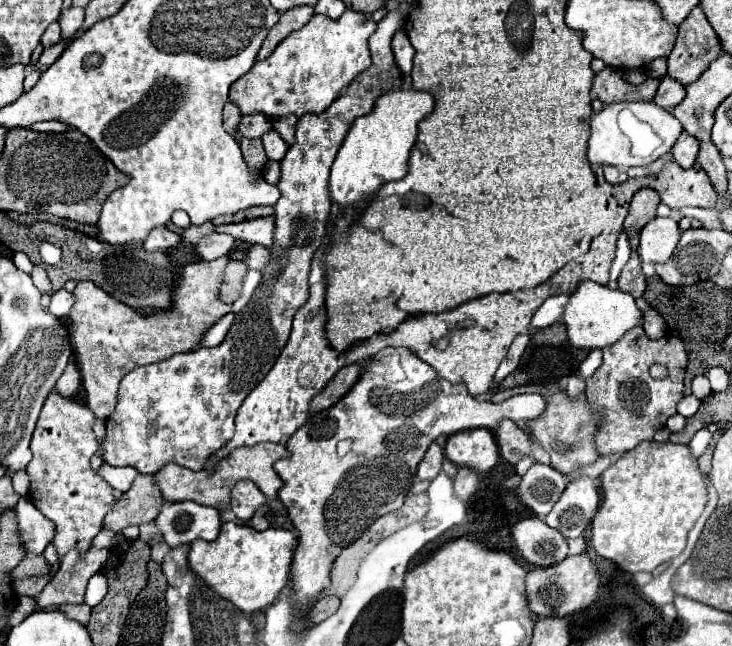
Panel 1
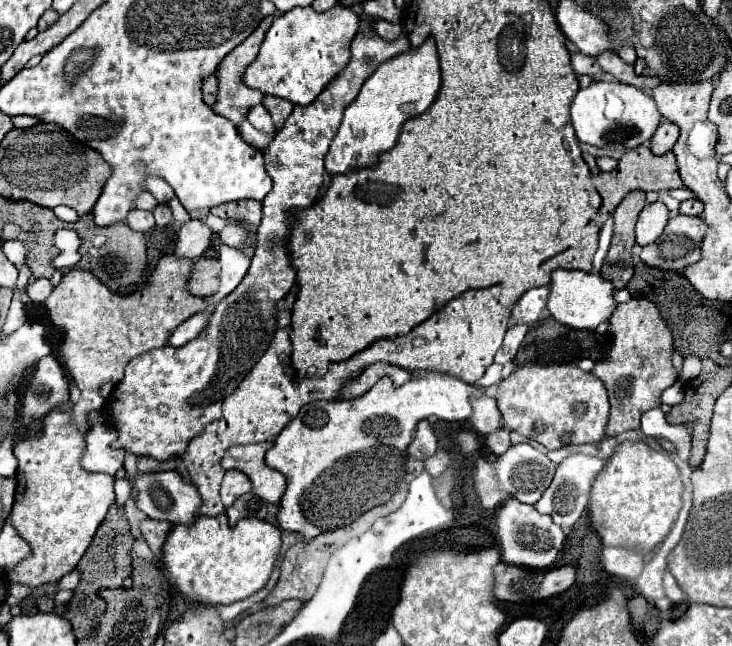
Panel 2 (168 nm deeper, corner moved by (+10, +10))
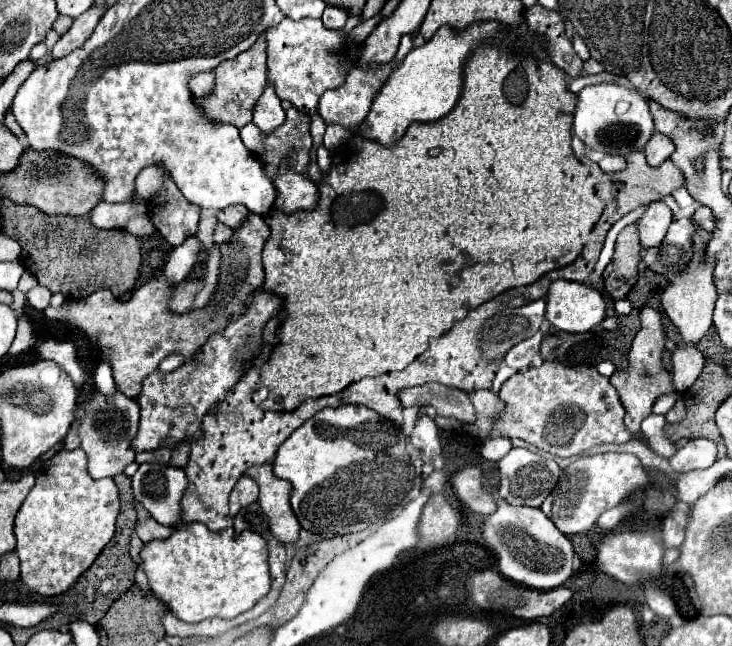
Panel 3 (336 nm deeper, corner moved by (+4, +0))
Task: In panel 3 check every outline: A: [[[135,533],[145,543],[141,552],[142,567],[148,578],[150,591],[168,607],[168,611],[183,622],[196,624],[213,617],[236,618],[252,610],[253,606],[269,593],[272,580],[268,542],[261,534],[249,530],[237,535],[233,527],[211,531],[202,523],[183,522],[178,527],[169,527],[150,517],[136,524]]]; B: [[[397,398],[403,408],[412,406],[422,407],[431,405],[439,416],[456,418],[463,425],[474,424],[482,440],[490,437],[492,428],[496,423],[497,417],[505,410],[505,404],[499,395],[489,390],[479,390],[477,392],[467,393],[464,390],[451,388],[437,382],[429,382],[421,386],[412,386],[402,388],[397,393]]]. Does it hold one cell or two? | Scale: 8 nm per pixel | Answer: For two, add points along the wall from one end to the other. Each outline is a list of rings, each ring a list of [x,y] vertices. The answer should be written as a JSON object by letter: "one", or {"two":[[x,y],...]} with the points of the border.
{"A":{"two":[[174,527],[172,532],[164,539],[154,539],[145,543]]},"B":{"two":[[470,393],[469,398],[475,415],[474,423]]}}

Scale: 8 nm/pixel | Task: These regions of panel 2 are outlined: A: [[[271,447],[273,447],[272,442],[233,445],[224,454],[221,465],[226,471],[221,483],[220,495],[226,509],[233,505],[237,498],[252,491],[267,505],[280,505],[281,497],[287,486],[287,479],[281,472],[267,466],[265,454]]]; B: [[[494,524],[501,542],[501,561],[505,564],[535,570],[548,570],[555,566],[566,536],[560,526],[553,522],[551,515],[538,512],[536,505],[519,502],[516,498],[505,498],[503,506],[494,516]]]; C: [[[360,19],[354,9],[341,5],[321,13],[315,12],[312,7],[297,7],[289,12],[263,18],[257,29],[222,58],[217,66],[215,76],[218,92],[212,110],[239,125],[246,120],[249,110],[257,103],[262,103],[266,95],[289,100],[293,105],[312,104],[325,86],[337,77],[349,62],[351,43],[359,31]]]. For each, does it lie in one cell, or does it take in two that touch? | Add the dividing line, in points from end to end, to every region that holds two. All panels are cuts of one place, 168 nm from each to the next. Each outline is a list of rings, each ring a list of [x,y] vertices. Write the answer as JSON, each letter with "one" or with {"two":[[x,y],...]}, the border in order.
{"A":{"two":[[226,470],[230,468],[240,469],[249,478],[252,490]]},"B":"one","C":{"two":[[276,15],[260,43],[256,56],[242,76],[250,87],[265,95]]}}

